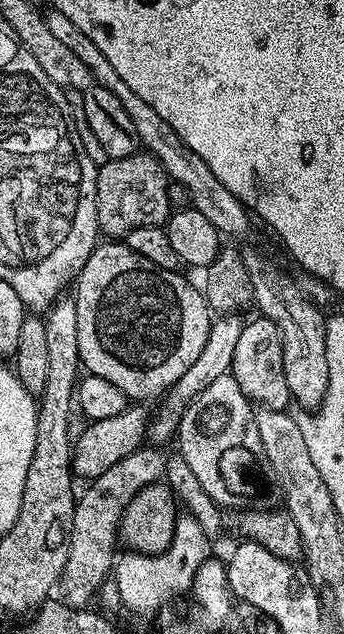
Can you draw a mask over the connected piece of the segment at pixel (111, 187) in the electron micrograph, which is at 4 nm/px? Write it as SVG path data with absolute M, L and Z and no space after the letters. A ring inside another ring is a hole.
M147 153L109 159L96 172L96 225L108 237L123 237L138 225L164 227L170 214L170 180L164 167Z

